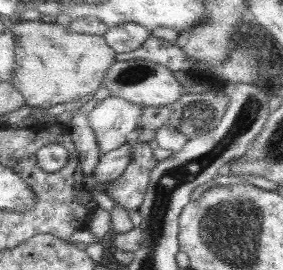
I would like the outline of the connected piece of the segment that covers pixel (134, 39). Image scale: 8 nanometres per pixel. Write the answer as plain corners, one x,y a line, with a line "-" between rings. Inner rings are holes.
122,23
107,27
102,38
117,56
123,57
125,52
140,48
151,34
151,31
138,24

